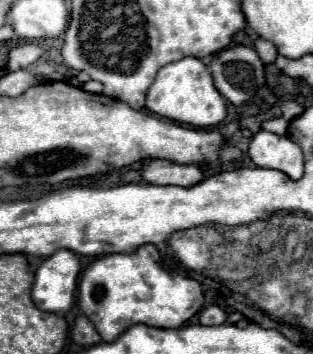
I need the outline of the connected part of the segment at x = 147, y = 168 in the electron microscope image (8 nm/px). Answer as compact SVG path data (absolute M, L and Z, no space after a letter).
M149 160L143 166L143 180L149 184L193 186L203 180L203 170L191 164L177 164L171 160Z

